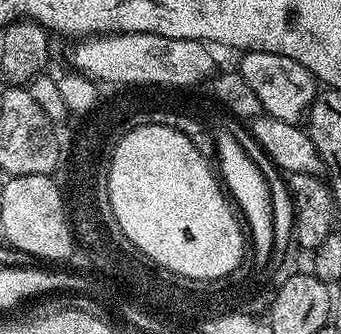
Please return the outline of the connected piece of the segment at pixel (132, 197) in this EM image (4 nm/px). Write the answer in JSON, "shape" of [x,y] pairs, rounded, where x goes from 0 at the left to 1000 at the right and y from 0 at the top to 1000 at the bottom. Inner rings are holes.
{"shape":[[[428,371],[422,380],[405,380],[390,392],[364,398],[346,431],[326,443],[323,467],[326,488],[317,494],[320,602],[334,650],[346,662],[346,674],[358,674],[358,698],[370,698],[370,710],[381,710],[381,722],[393,722],[393,734],[405,734],[405,746],[416,746],[416,757],[428,757],[428,769],[452,769],[452,781],[490,787],[493,808],[504,808],[534,829],[595,835],[601,841],[663,829],[718,784],[721,704],[710,689],[707,659],[698,653],[695,635],[686,629],[683,611],[674,605],[672,587],[663,581],[636,515],[628,509],[625,491],[619,500],[607,488],[613,479],[598,458],[581,452],[563,410],[540,404],[510,380],[490,380],[484,371]]]}

